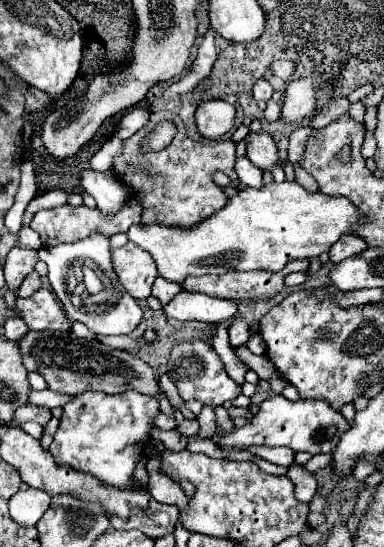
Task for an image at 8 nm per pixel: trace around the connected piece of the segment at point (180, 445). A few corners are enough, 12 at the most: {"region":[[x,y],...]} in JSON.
{"region":[[155,424],[153,440],[172,452],[185,449],[188,439],[178,431],[163,432]]}

